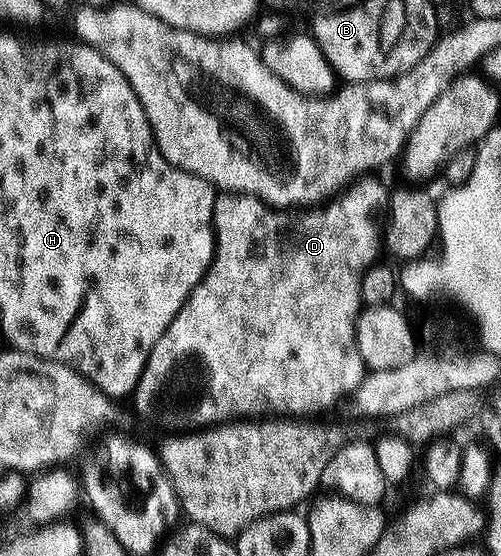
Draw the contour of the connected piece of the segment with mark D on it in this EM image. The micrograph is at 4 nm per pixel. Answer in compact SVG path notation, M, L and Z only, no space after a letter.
M364 176L351 183L346 190L330 199L322 208L303 208L298 212L288 212L283 208L272 208L254 196L223 192L215 200L215 258L203 279L187 297L187 303L177 312L177 316L165 328L161 340L149 352L149 360L133 391L135 410L147 422L167 430L163 432L198 432L216 424L227 424L232 420L247 420L252 416L315 416L330 406L335 406L343 397L354 395L363 383L365 367L361 352L357 348L355 325L363 306L363 273L376 265L379 254L381 230L375 227L371 213L379 205L386 203L386 190L375 176Z

